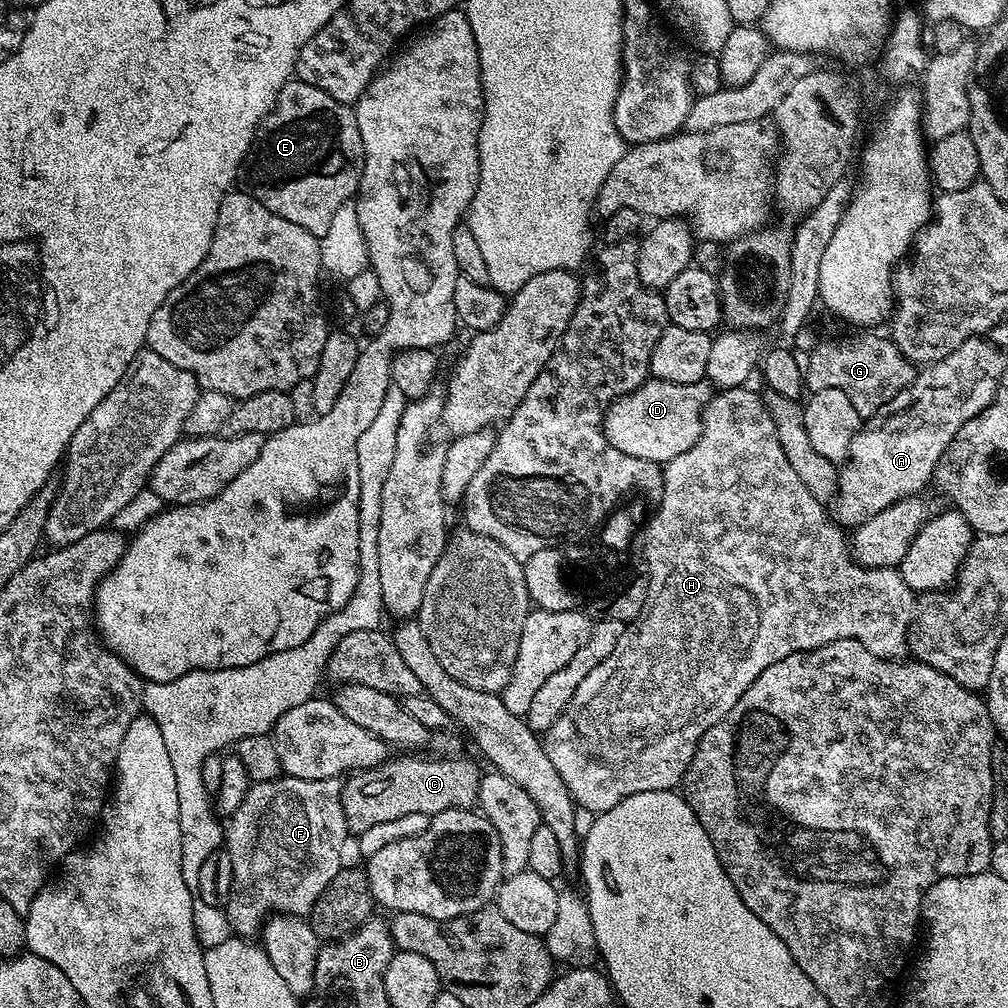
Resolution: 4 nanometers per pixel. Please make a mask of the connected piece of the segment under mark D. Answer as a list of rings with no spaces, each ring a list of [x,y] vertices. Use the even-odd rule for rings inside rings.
[[[649,378],[642,386],[618,397],[609,406],[608,411],[604,413],[604,433],[610,446],[614,446],[614,450],[622,450],[622,454],[630,454],[634,458],[648,460],[654,466],[663,466],[669,460],[678,458],[678,454],[686,454],[686,450],[690,450],[690,446],[694,446],[694,442],[698,442],[702,430],[704,407],[710,403],[713,395],[714,388],[706,379],[679,384]]]

